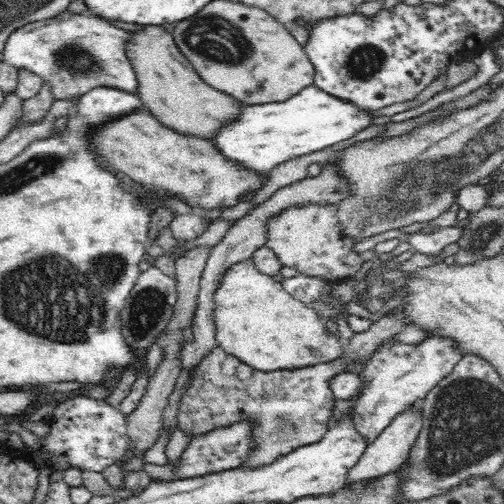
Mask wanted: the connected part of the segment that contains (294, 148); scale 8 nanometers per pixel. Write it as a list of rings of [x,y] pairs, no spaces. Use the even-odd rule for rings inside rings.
[[[313,85],[286,101],[245,105],[240,120],[222,127],[214,144],[228,159],[267,175],[274,166],[286,160],[323,152],[328,146],[352,138],[374,125],[372,113],[375,112],[360,109],[354,103],[334,97]]]

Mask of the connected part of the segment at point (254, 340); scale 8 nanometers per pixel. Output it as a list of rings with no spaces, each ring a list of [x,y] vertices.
[[[252,259],[233,264],[222,276],[218,290],[212,296],[214,301],[214,332],[220,347],[226,352],[238,356],[259,371],[274,371],[309,367],[320,363],[330,363],[340,359],[345,342],[328,332],[326,324],[317,318],[314,310],[294,298],[280,282],[260,272]]]

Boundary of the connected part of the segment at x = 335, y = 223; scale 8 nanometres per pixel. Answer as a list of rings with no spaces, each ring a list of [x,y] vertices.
[[[309,204],[286,209],[280,216],[272,218],[267,228],[266,247],[274,252],[284,267],[296,268],[304,276],[343,280],[358,277],[367,267],[367,263],[352,250],[355,242],[343,236],[336,205]]]

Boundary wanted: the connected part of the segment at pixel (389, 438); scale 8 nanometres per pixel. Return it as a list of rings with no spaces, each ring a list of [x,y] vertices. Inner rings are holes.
[[[402,411],[397,414],[391,423],[371,442],[362,453],[360,460],[348,471],[347,484],[354,484],[360,480],[374,480],[378,476],[384,476],[388,472],[398,470],[409,458],[412,445],[417,441],[422,430],[422,417],[414,411]]]

